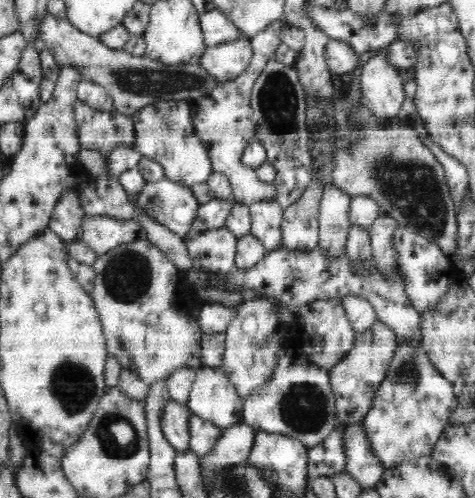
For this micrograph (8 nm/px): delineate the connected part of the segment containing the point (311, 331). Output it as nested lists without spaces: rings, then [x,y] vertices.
[[[341,299],[314,300],[296,308],[296,311],[296,322],[302,324],[299,328],[311,340],[311,344],[302,350],[304,355],[316,366],[329,371],[350,352],[356,342],[356,332],[348,320]]]

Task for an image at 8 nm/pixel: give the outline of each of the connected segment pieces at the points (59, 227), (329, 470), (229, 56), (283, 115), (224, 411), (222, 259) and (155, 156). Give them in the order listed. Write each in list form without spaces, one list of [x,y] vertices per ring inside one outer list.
[[[72,190],[68,195],[65,193],[63,199],[56,204],[55,212],[52,212],[52,219],[48,226],[62,243],[68,245],[80,239],[84,217],[78,190]]]
[[[342,427],[337,428],[327,440],[316,447],[308,448],[308,482],[318,476],[334,476],[344,472],[346,451],[344,451],[344,433]]]
[[[241,36],[235,41],[207,47],[199,63],[217,78],[218,82],[225,83],[248,68],[252,55],[250,39]]]
[[[272,58],[256,79],[251,94],[256,124],[255,140],[267,151],[267,162],[276,170],[276,179],[273,182],[275,199],[284,211],[300,200],[313,178],[305,90],[295,69]]]
[[[201,366],[186,405],[192,414],[223,430],[243,422],[243,397],[236,390],[221,368]]]
[[[225,226],[203,232],[196,239],[187,241],[187,250],[192,257],[193,264],[217,273],[227,273],[235,268],[235,258],[237,256],[237,243],[239,238]]]
[[[160,101],[132,116],[135,148],[143,158],[162,165],[165,178],[172,183],[192,188],[207,183],[213,174],[212,162],[192,125],[192,112],[186,101]]]

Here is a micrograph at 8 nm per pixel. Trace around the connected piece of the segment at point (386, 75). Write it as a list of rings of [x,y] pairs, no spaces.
[[[380,48],[360,68],[362,101],[374,117],[392,121],[401,116],[405,100],[402,78],[387,62],[387,49]]]

